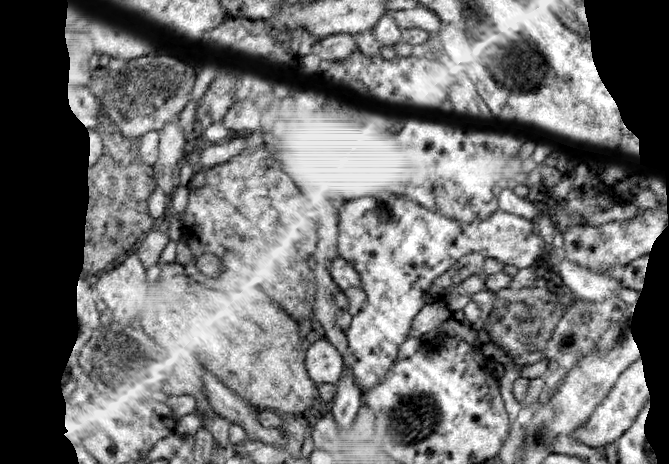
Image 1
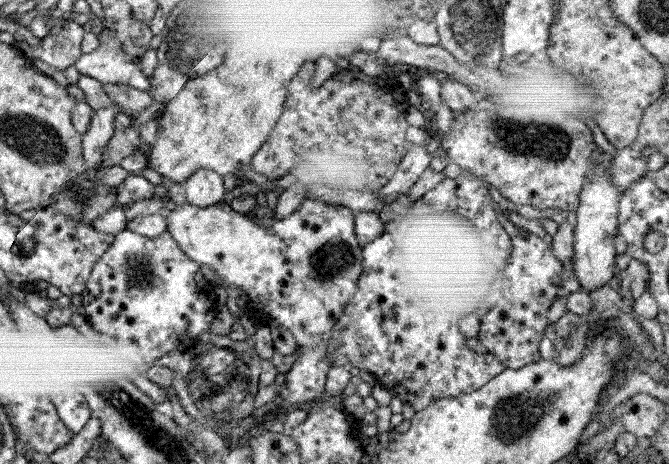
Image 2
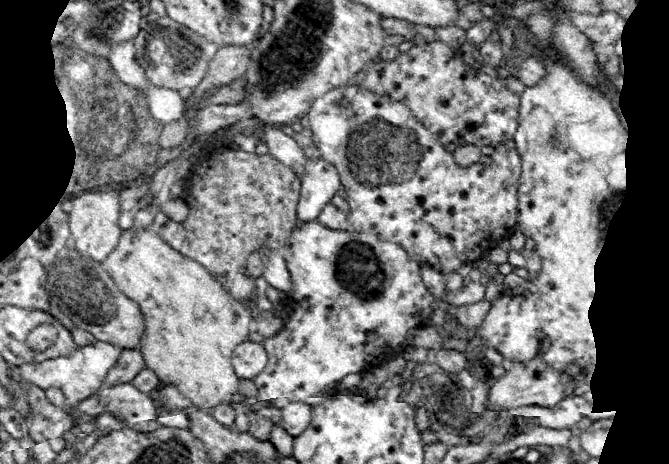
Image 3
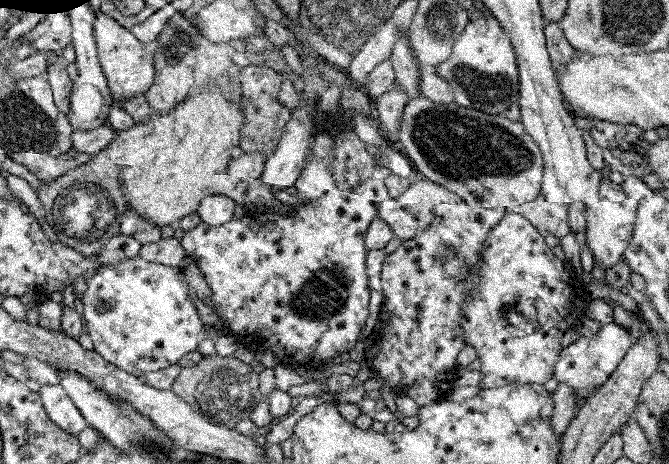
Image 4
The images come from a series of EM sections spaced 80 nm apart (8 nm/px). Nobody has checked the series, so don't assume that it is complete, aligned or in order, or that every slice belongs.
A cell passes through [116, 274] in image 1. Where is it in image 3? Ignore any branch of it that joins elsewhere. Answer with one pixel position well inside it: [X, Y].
[94, 218]

